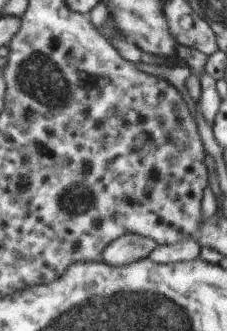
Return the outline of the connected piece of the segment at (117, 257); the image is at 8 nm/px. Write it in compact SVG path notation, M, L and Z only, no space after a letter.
M129 233L106 247L103 262L110 266L126 266L126 264L148 257L157 246L158 242L150 240L148 236Z

